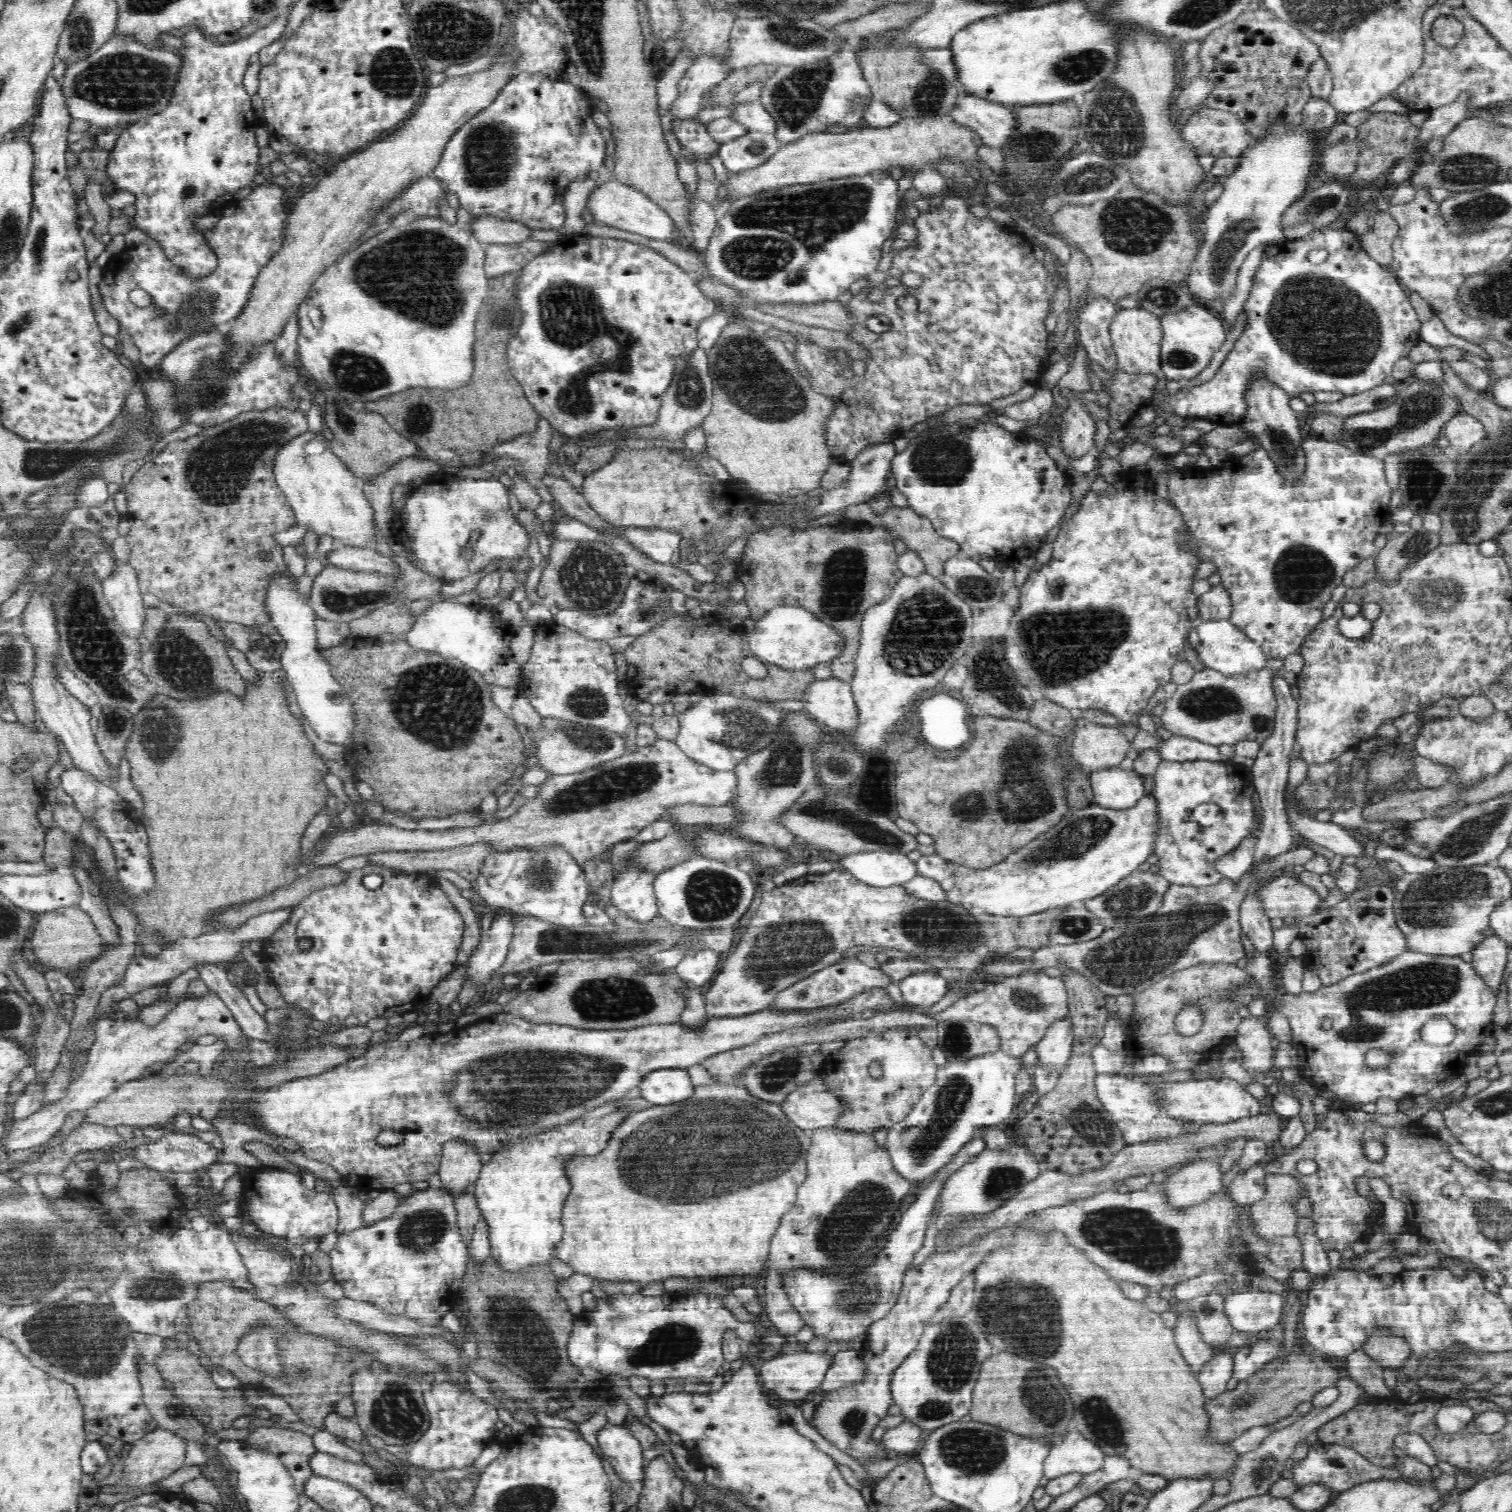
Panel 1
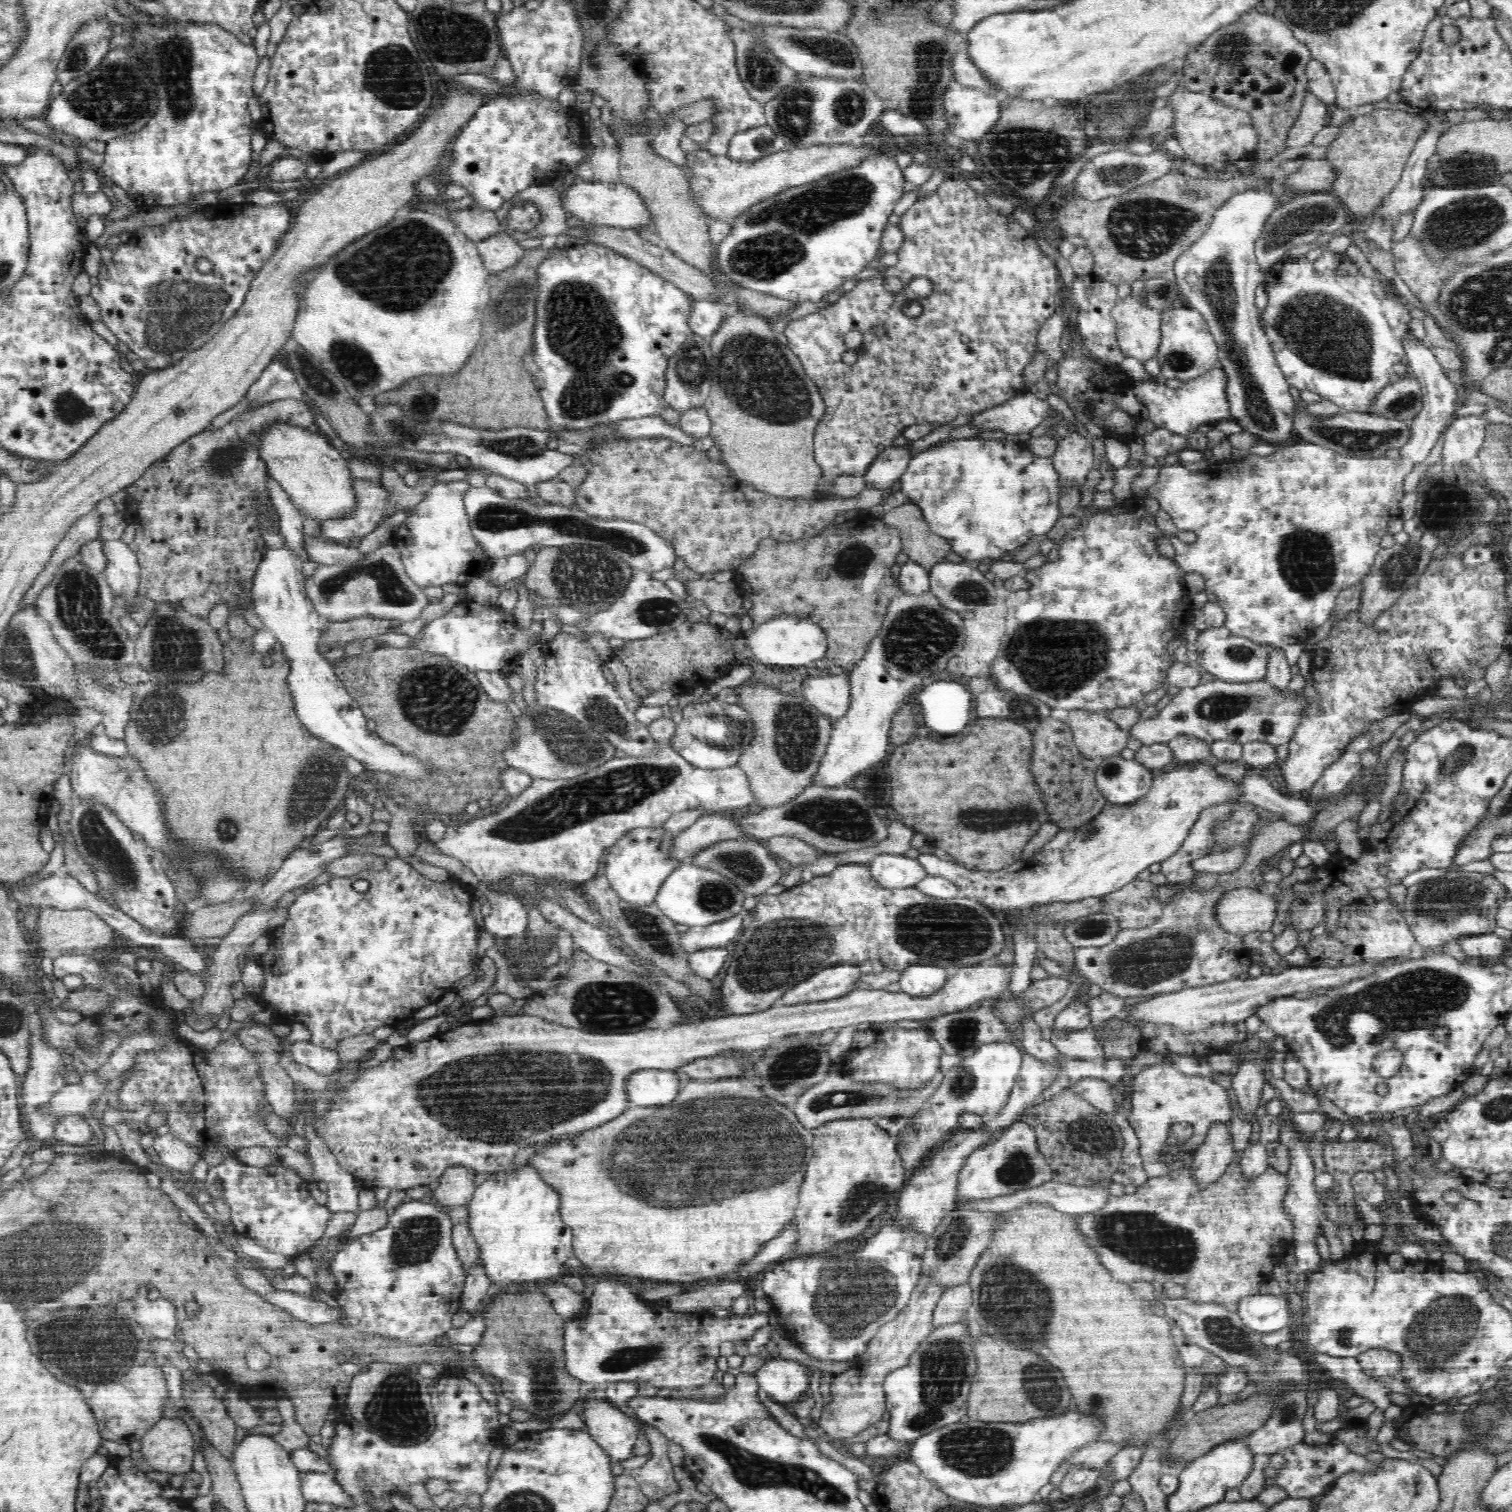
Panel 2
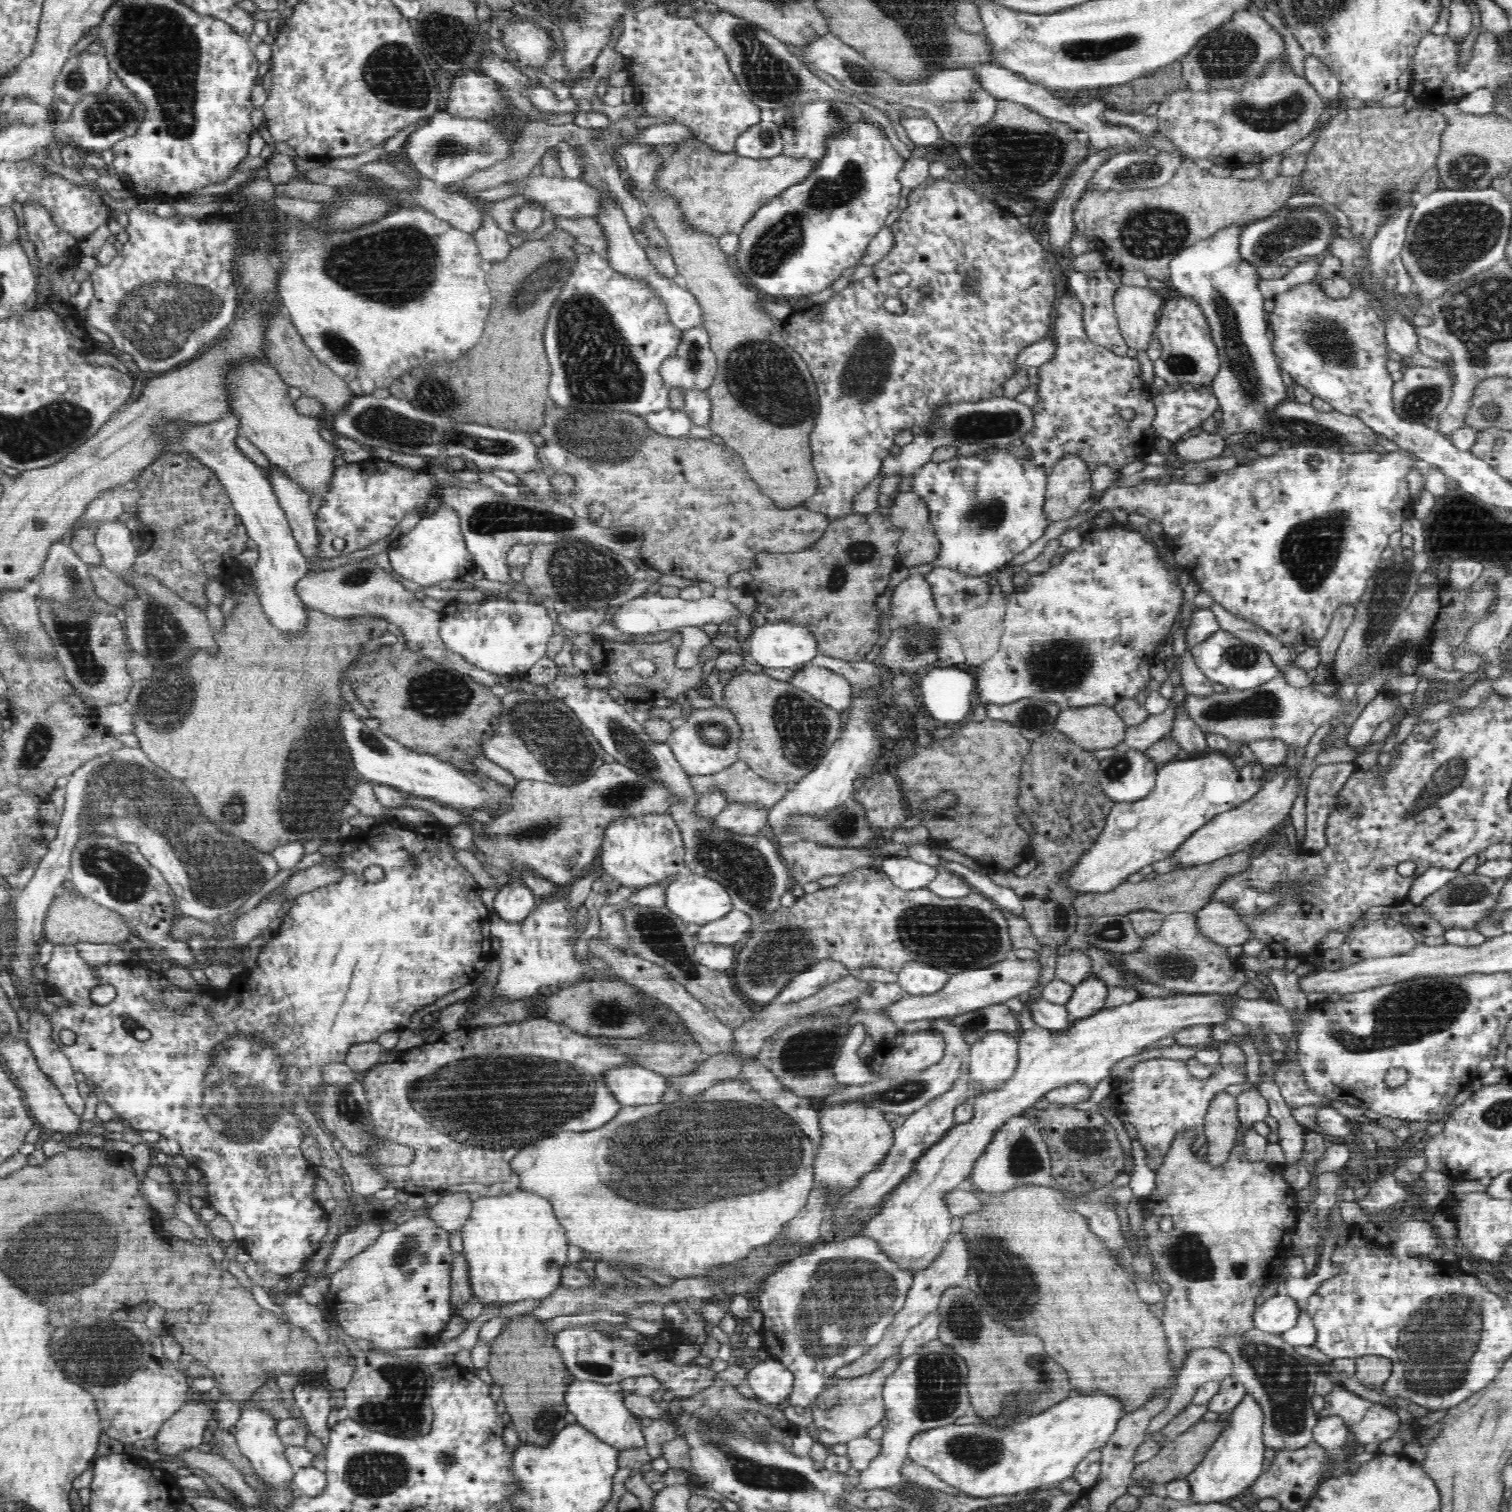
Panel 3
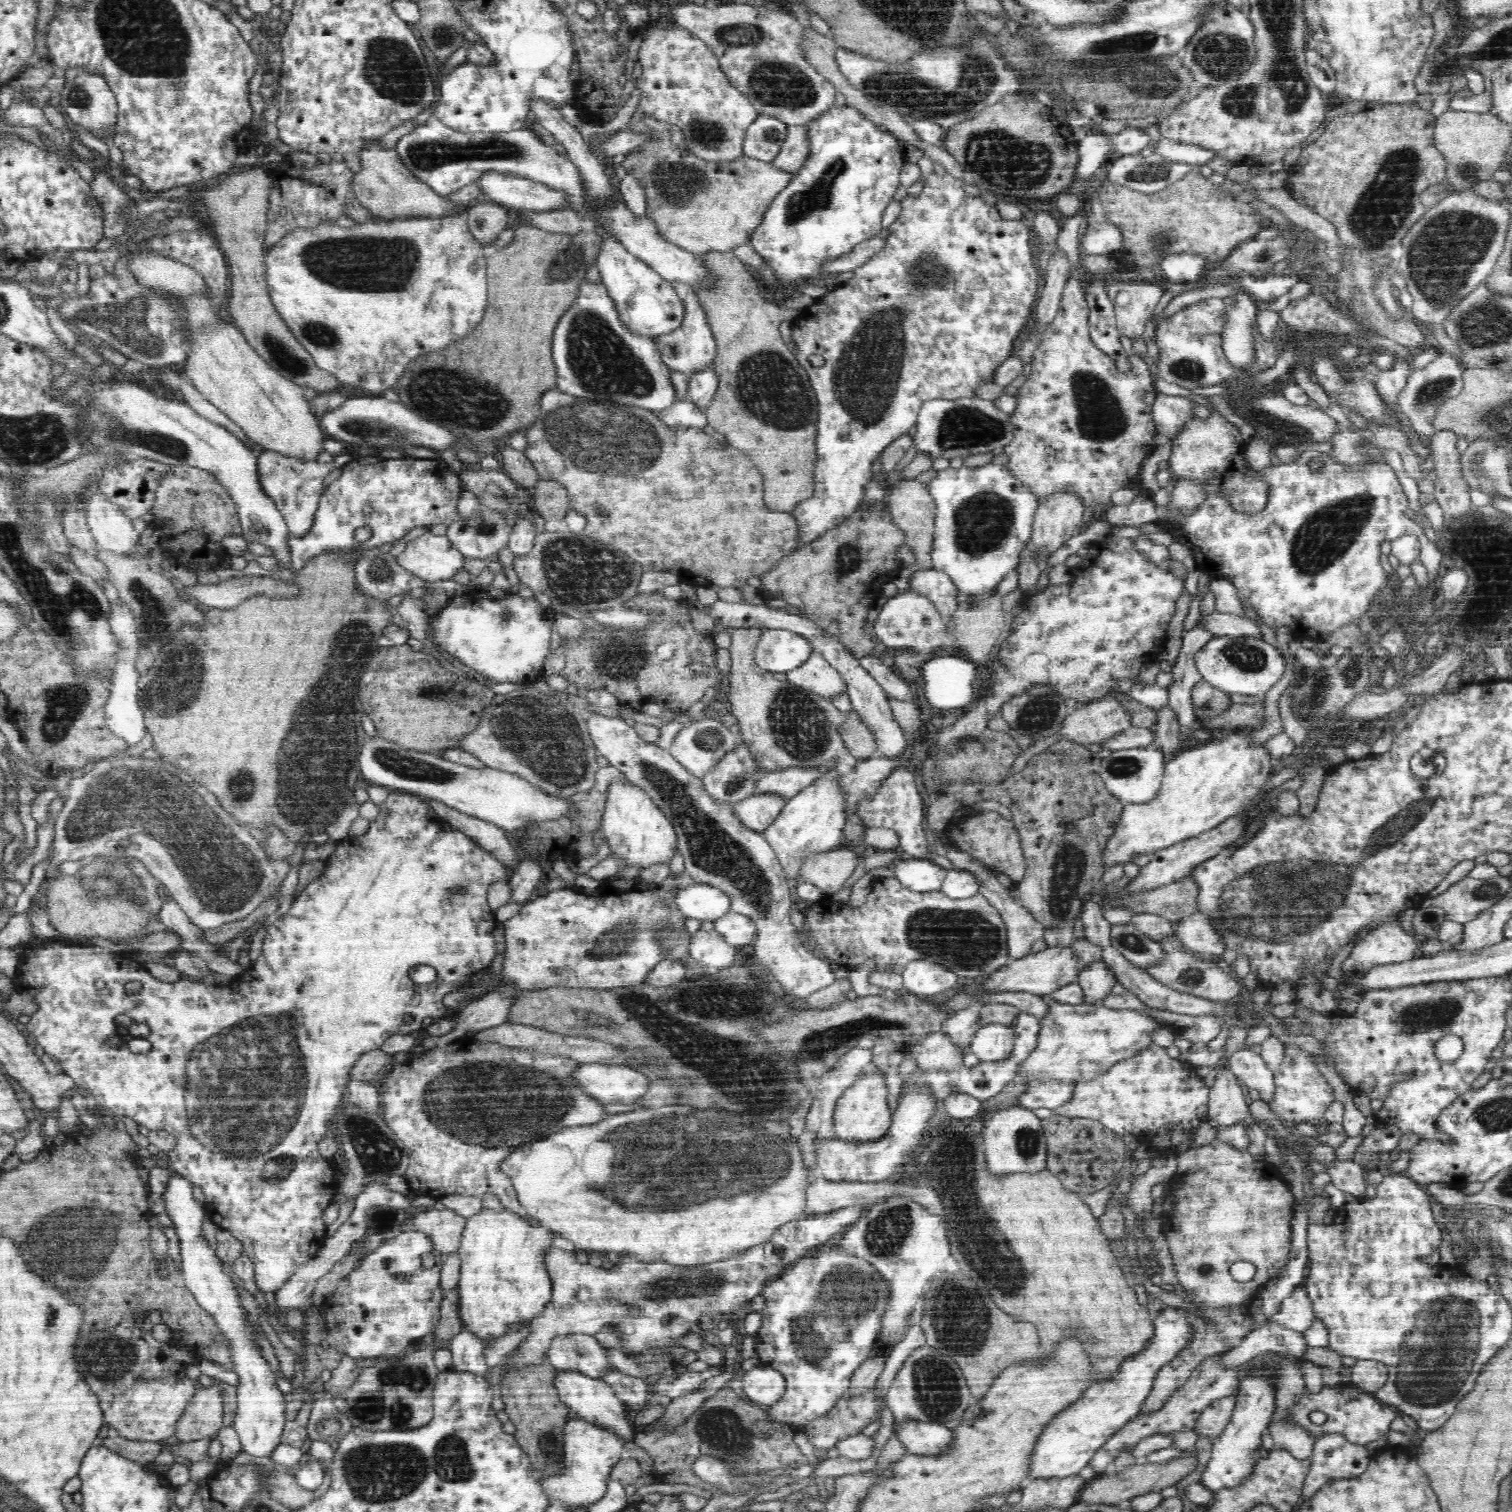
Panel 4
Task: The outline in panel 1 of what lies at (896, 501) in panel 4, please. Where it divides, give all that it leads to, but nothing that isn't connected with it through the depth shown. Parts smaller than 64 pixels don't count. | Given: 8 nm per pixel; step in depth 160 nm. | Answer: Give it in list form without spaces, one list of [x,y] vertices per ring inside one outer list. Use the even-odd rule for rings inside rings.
[[[860,503],[846,506],[842,511],[843,518],[857,520],[872,527],[885,527],[898,535],[907,548],[913,550],[923,560],[925,572],[934,577],[940,578],[945,562],[961,552],[960,544],[938,534],[931,521],[926,516],[918,515],[912,508],[897,508],[891,505],[884,514],[874,514],[867,503]]]

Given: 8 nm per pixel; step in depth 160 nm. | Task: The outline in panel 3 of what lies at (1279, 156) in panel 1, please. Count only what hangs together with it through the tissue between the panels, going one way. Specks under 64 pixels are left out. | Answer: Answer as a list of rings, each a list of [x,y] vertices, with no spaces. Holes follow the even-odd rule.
[[[1230,224],[1230,226],[1219,229],[1218,233],[1208,237],[1207,240],[1199,241],[1183,249],[1177,256],[1174,256],[1169,265],[1170,284],[1174,285],[1182,297],[1194,300],[1206,317],[1221,364],[1219,372],[1211,382],[1211,387],[1214,389],[1214,396],[1219,400],[1223,417],[1217,422],[1216,432],[1210,433],[1203,430],[1173,446],[1173,452],[1184,463],[1219,457],[1226,450],[1226,438],[1230,434],[1256,432],[1260,438],[1267,437],[1272,432],[1270,416],[1276,414],[1276,408],[1286,398],[1286,386],[1282,382],[1279,367],[1276,366],[1277,357],[1272,354],[1273,344],[1266,336],[1269,324],[1266,322],[1264,311],[1265,299],[1262,297],[1259,286],[1262,279],[1257,274],[1256,267],[1240,259],[1240,236],[1242,236],[1244,227],[1242,224]]]

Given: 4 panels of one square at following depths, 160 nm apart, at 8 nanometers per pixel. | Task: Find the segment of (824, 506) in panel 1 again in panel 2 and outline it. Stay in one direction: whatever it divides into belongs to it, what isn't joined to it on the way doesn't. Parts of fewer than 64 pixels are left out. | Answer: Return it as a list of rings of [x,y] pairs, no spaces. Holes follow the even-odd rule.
[[[908,444],[886,447],[866,470],[866,486],[889,492],[892,484],[900,481],[900,476],[906,472],[907,462],[913,456]]]

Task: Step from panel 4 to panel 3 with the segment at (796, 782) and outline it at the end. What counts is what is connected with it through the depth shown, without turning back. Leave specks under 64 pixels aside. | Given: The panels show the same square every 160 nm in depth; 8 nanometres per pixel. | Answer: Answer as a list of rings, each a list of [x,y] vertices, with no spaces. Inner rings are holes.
[[[736,761],[721,772],[707,776],[688,775],[690,788],[695,796],[708,794],[710,790],[722,791],[727,804],[744,803],[749,806],[772,808],[789,791],[792,785],[767,783],[756,775],[744,761]]]

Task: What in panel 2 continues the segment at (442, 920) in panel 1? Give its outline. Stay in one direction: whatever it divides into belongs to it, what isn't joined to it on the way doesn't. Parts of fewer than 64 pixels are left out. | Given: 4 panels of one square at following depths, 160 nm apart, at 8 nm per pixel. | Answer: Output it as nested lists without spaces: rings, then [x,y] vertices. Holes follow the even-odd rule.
[[[385,858],[384,872],[376,870],[360,870],[358,874],[350,877],[338,876],[325,884],[314,886],[298,895],[288,907],[289,915],[284,924],[271,930],[269,951],[264,953],[259,961],[263,968],[264,986],[262,990],[253,995],[263,1005],[263,1009],[271,1012],[273,1022],[276,1024],[304,1024],[311,1032],[310,1042],[326,1049],[334,1049],[340,1040],[358,1036],[358,1034],[373,1034],[378,1026],[396,1026],[406,1018],[412,1018],[420,1008],[428,1004],[437,1003],[453,985],[474,972],[474,964],[478,963],[476,956],[478,950],[478,924],[472,913],[475,889],[464,884],[457,878],[448,878],[442,882],[426,879],[412,865],[398,858]],[[356,880],[368,880],[369,888],[366,892],[357,892],[352,886]]]

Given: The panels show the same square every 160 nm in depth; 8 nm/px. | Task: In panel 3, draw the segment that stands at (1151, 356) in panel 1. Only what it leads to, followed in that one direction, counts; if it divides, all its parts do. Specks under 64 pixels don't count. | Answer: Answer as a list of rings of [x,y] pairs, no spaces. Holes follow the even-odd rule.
[[[1118,286],[1113,306],[1121,335],[1128,348],[1146,351],[1165,302],[1148,287]]]

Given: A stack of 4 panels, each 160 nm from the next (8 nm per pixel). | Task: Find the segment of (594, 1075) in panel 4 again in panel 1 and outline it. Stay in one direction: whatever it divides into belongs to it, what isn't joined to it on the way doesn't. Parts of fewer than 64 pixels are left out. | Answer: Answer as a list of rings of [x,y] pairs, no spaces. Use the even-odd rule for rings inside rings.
[[[684,1068],[653,1070],[640,1083],[641,1097],[650,1104],[672,1104],[689,1099],[695,1087]]]

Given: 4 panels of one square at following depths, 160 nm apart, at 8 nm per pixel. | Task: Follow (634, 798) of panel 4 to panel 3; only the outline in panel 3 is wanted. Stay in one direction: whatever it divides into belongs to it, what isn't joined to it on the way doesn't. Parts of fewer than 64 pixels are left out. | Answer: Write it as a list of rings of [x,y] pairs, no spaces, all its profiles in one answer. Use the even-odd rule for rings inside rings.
[[[670,814],[624,818],[606,828],[600,864],[622,886],[646,888],[672,876],[681,874],[685,863],[685,845],[680,828]]]

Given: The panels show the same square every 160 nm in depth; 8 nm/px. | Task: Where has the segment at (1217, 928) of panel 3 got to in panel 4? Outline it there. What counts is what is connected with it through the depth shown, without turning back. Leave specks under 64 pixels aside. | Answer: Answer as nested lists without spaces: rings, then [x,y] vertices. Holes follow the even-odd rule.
[[[1196,912],[1173,924],[1175,937],[1193,952],[1221,956],[1226,949],[1220,935],[1205,914]]]

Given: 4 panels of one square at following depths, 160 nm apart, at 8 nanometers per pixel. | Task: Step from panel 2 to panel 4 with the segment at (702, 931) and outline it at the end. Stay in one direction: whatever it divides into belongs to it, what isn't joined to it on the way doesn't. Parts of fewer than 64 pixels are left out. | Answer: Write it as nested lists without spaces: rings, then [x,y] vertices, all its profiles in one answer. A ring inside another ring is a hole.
[[[730,911],[714,921],[714,930],[718,931],[728,944],[743,946],[755,940],[755,924],[750,917]]]

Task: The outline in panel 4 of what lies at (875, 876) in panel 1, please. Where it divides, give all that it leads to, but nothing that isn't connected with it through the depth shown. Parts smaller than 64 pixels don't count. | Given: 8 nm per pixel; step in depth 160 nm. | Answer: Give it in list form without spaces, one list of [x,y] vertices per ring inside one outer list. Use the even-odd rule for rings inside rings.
[[[921,859],[895,860],[895,878],[903,887],[916,892],[940,891],[947,870],[936,863]]]

